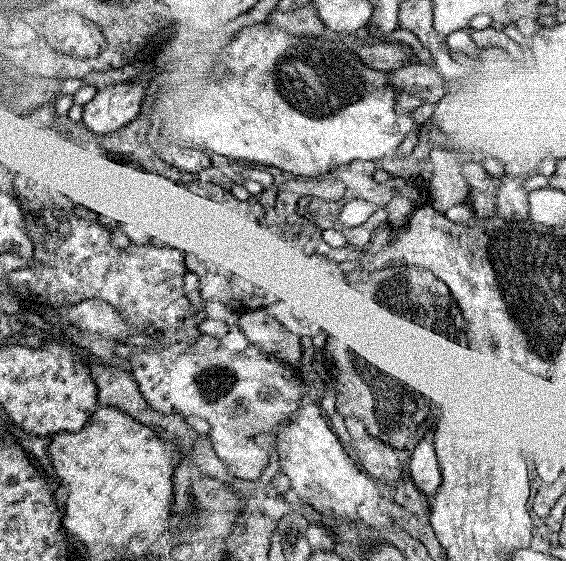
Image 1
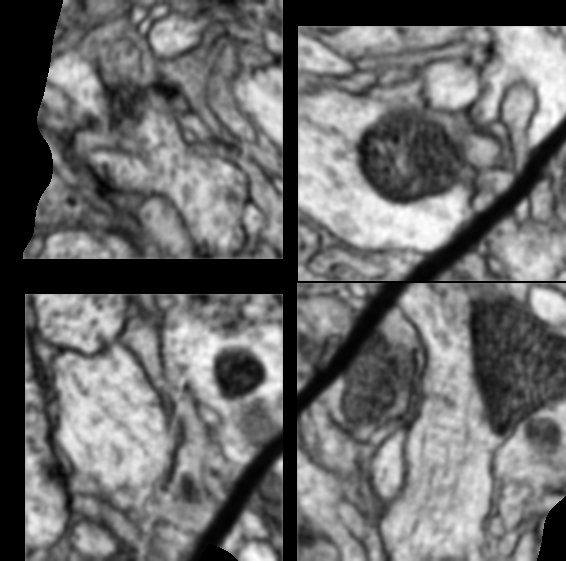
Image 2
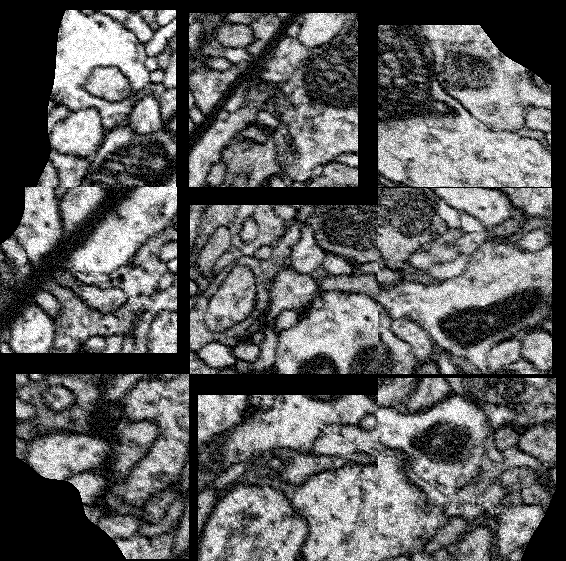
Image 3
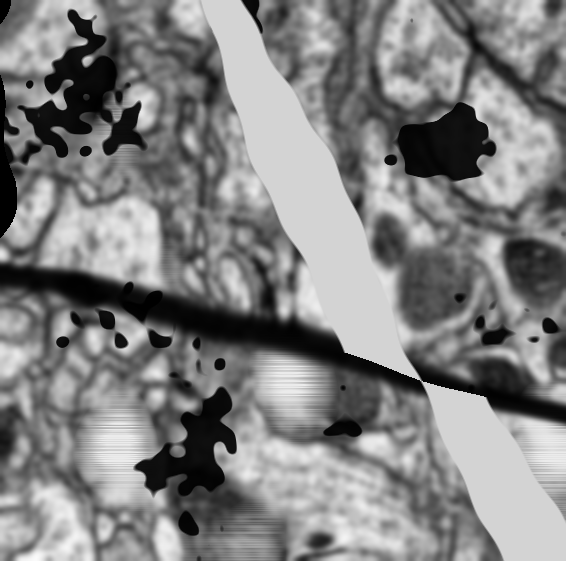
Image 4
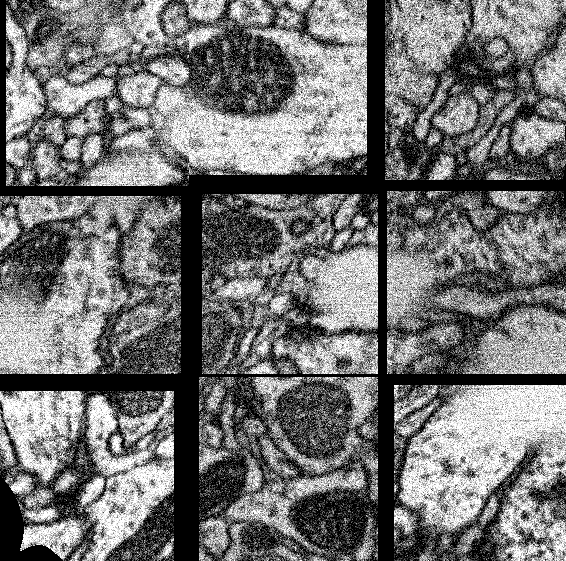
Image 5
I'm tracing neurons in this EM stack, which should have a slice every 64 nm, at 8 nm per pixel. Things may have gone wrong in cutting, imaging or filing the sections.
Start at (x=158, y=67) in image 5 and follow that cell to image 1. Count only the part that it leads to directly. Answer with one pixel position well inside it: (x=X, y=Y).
(x=382, y=57)

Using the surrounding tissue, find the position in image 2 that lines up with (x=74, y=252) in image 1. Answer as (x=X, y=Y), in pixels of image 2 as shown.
(x=146, y=136)

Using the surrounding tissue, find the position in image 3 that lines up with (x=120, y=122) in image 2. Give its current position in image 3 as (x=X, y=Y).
(x=119, y=438)

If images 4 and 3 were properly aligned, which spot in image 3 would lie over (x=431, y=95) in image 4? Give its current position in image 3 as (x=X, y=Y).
(x=280, y=515)

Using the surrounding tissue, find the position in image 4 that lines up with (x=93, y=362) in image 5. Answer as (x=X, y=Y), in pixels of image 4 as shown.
(x=319, y=451)

